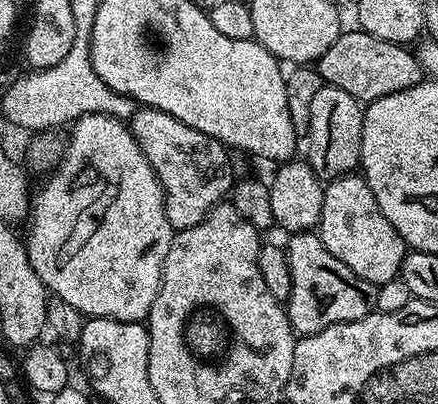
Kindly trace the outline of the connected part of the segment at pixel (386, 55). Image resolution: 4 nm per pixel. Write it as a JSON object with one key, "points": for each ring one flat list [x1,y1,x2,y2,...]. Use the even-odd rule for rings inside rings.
{"points":[[360,29,352,30,342,30,335,45,331,45,331,49,327,49,327,53,323,53,323,57,315,64,317,72,328,86,343,89,343,93,351,93,351,97,368,105,376,99,411,89,422,82,421,66,416,54,408,46,376,39,371,33]]}

